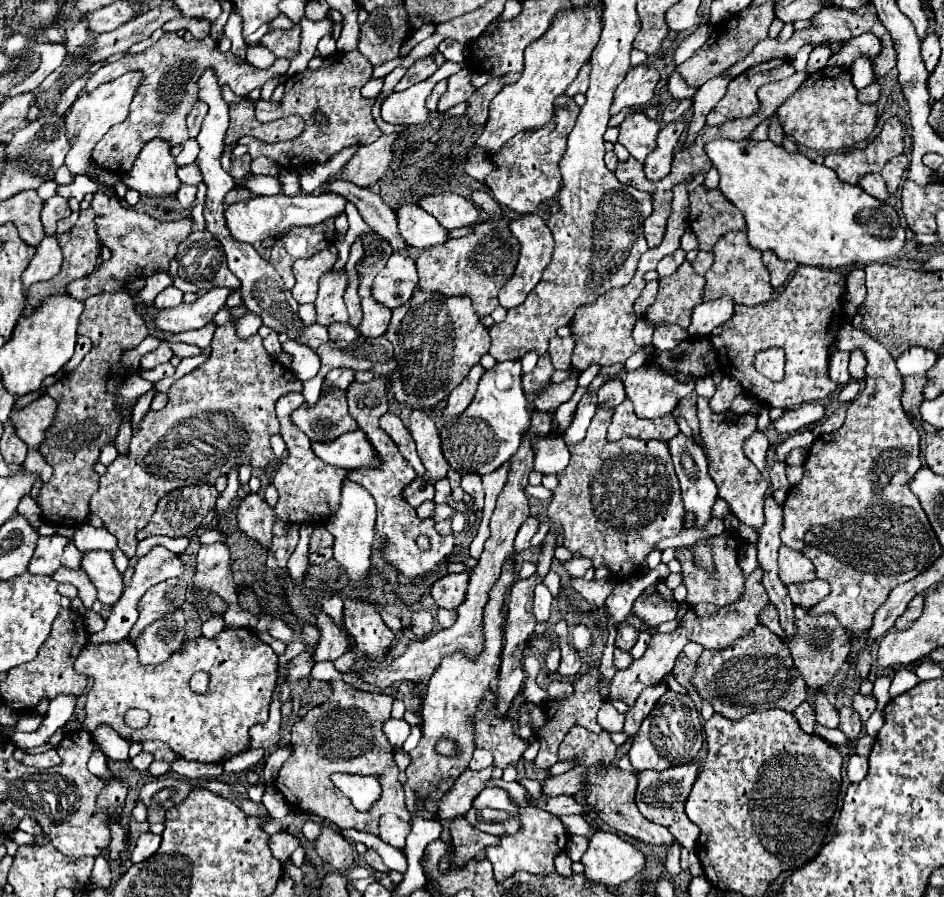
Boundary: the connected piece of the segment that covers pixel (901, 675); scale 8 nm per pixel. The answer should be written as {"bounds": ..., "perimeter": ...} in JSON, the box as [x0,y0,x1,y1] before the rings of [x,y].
{"bounds":[889,669,919,699],"perimeter":[[[899,669],[899,671],[895,671],[895,677],[893,677],[893,683],[891,683],[891,689],[889,689],[891,699],[897,697],[897,695],[901,695],[901,693],[907,693],[907,691],[913,689],[917,683],[919,683],[917,675],[911,673],[909,669]]]}

